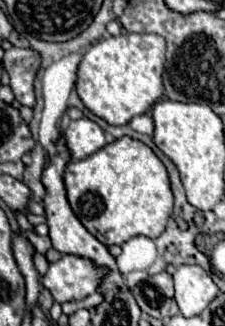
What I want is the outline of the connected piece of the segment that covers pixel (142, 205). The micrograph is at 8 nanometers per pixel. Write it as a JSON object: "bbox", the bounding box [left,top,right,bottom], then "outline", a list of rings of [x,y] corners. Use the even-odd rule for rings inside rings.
{"bbox":[65,137,173,247],"outline":[[[121,137],[81,161],[69,161],[65,187],[75,215],[107,247],[123,245],[135,235],[159,237],[173,211],[173,193],[165,165],[151,147],[133,137]]]}

